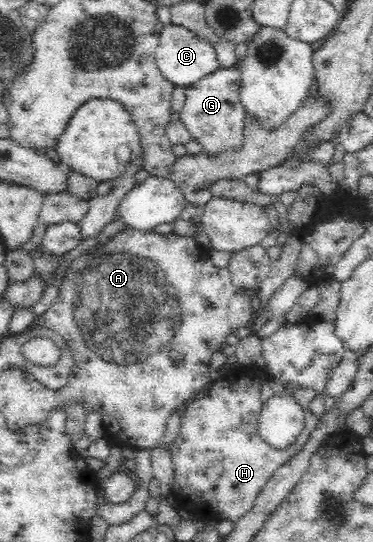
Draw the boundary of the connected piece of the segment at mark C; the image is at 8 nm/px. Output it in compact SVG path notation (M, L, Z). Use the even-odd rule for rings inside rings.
M171 24L164 26L160 34L160 42L154 55L156 66L162 76L174 87L191 87L201 78L213 74L219 69L214 47L203 38L197 37L187 28Z

